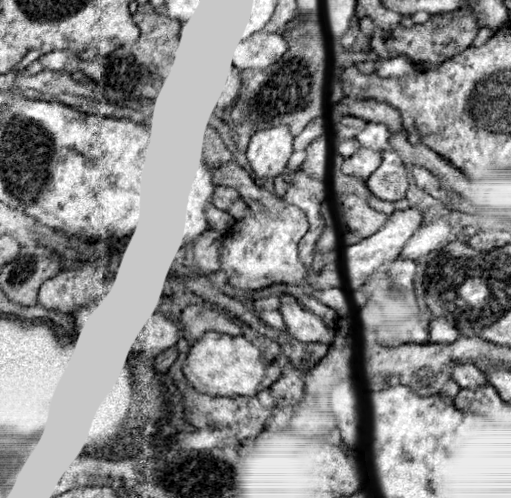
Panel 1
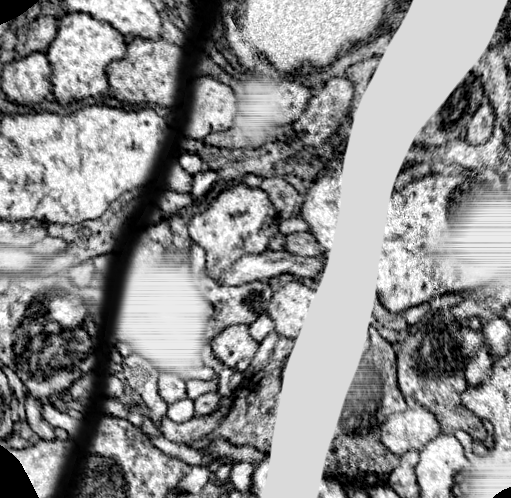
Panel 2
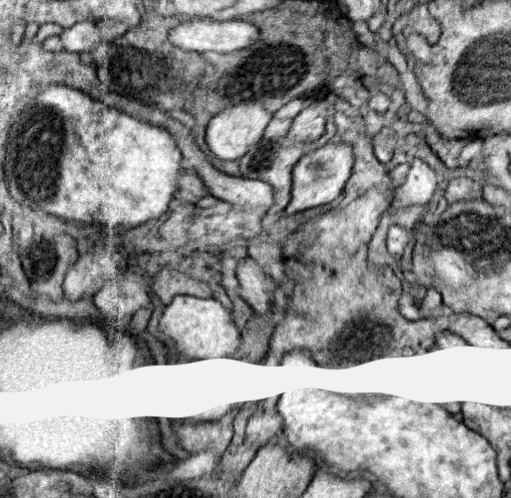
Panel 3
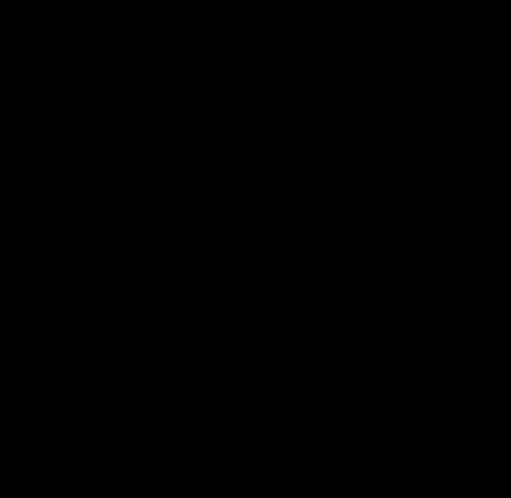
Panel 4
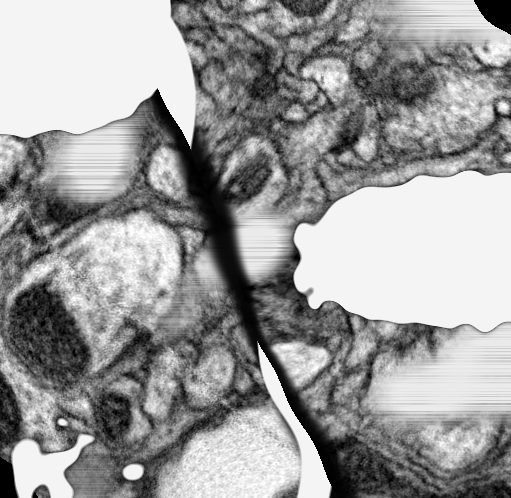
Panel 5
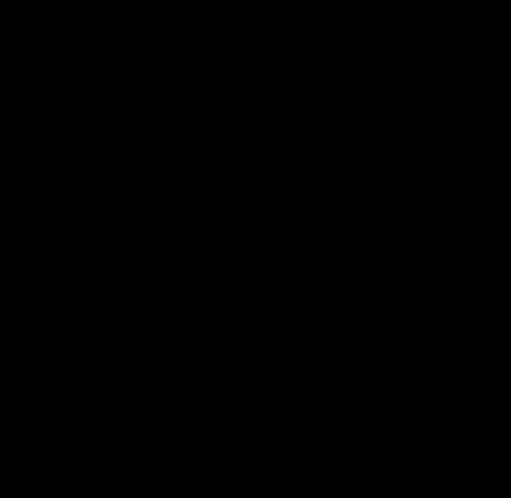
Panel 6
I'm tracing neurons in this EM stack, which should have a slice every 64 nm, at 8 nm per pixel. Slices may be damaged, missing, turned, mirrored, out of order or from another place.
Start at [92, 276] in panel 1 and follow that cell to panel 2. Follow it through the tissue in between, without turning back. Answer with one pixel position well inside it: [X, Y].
[327, 111]

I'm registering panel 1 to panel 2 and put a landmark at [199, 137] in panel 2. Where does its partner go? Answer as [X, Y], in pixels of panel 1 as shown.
[249, 336]

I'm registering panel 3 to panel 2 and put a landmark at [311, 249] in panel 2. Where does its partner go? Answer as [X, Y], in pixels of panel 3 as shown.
[181, 180]

